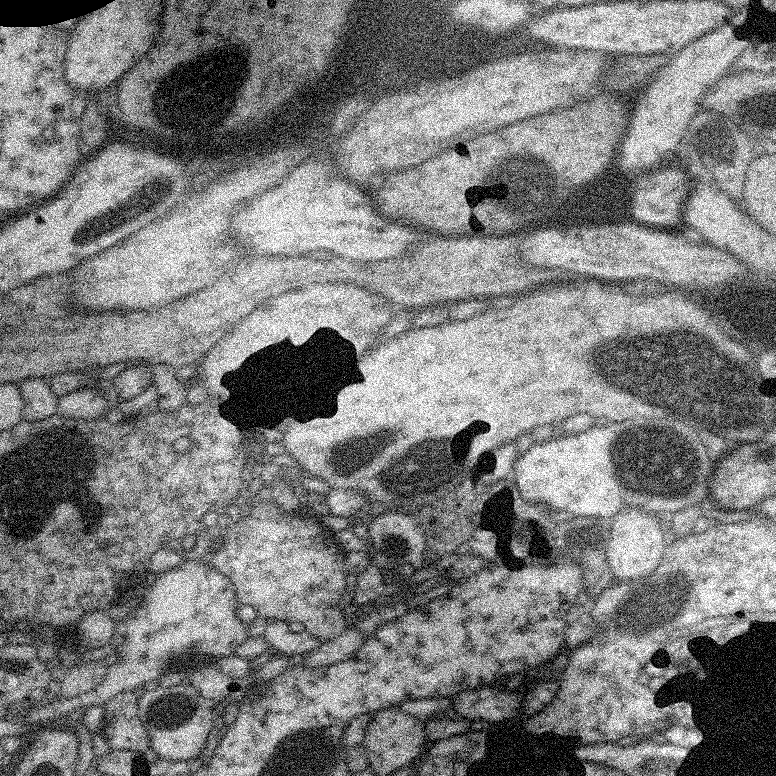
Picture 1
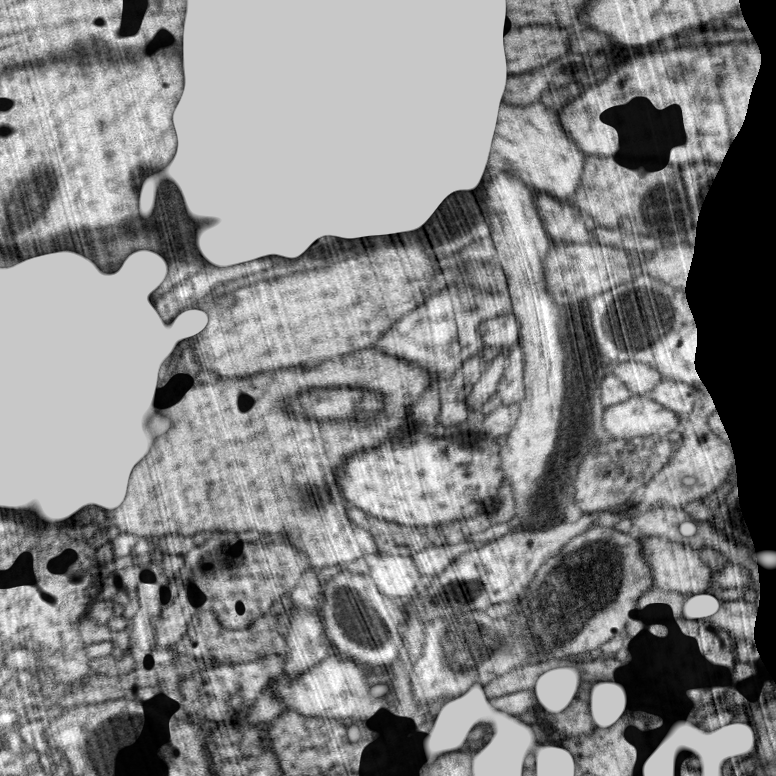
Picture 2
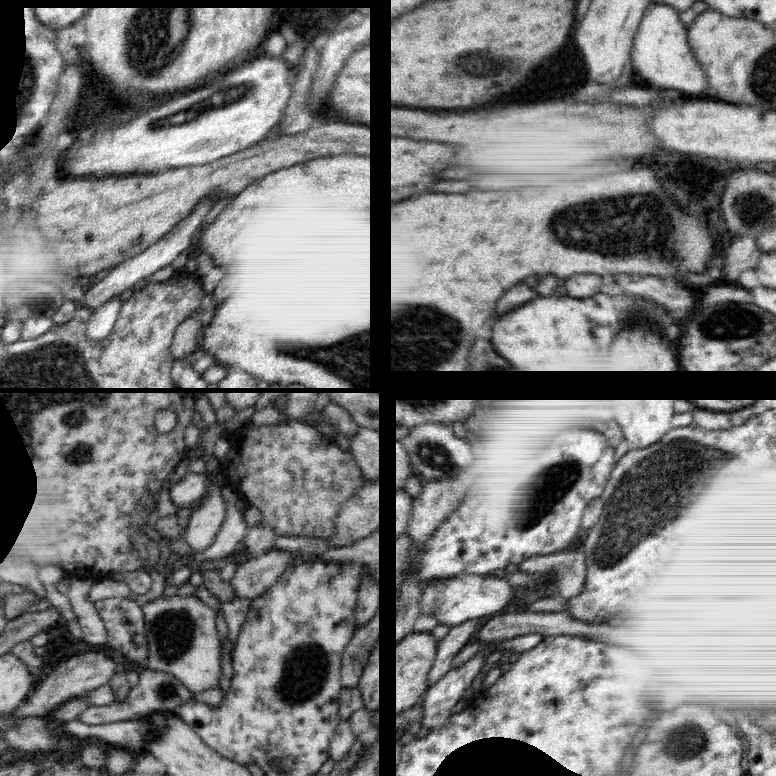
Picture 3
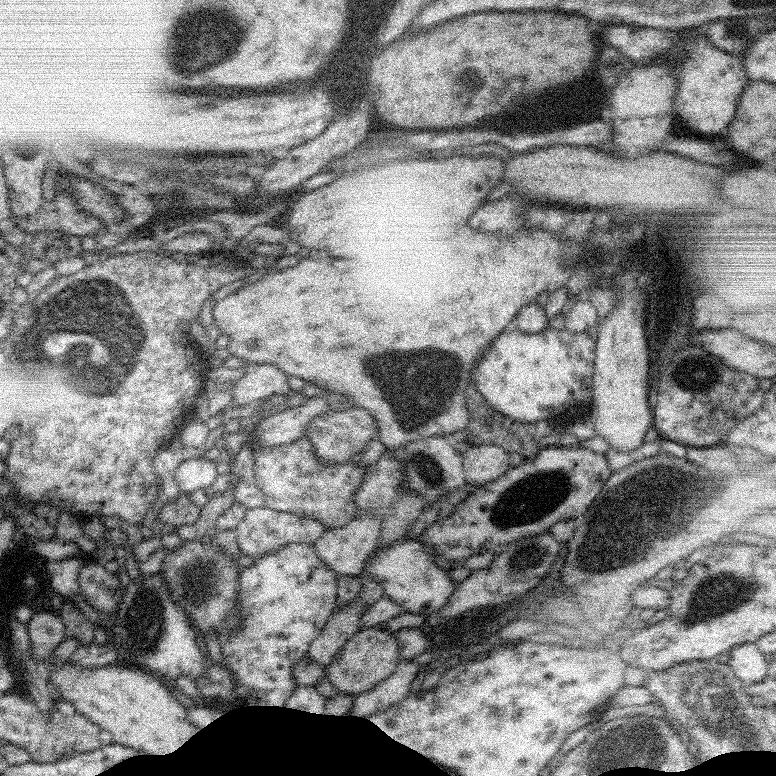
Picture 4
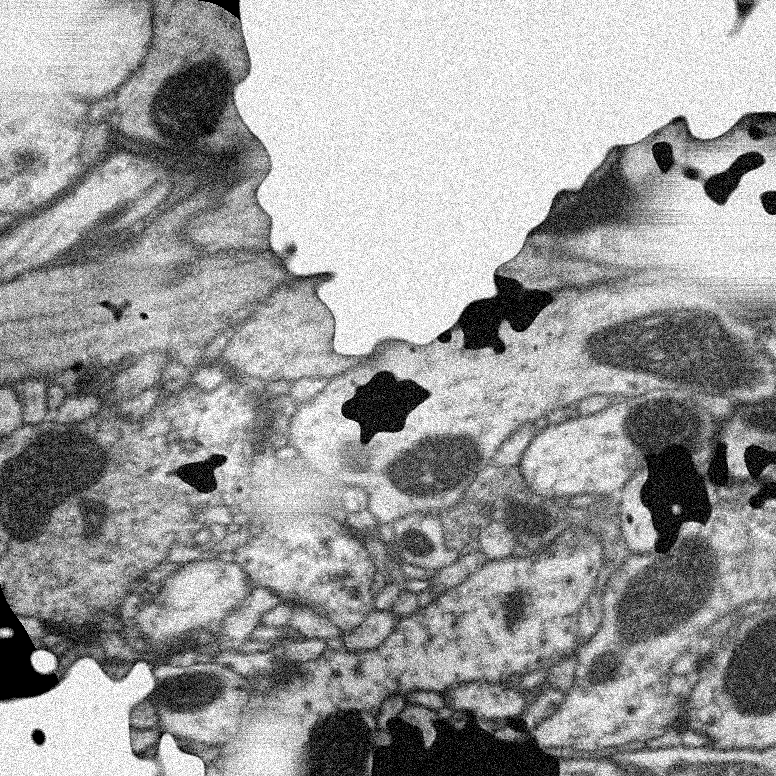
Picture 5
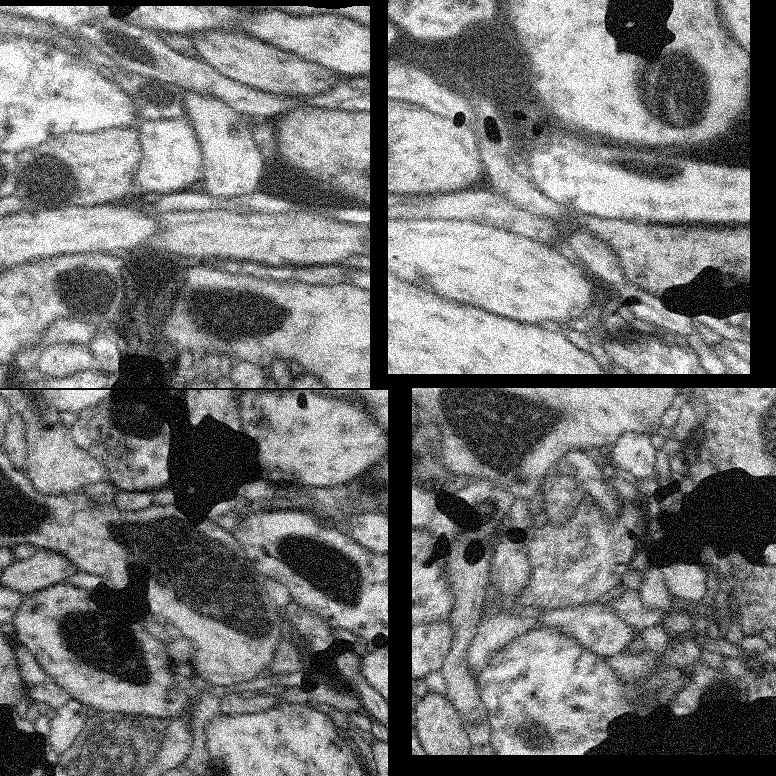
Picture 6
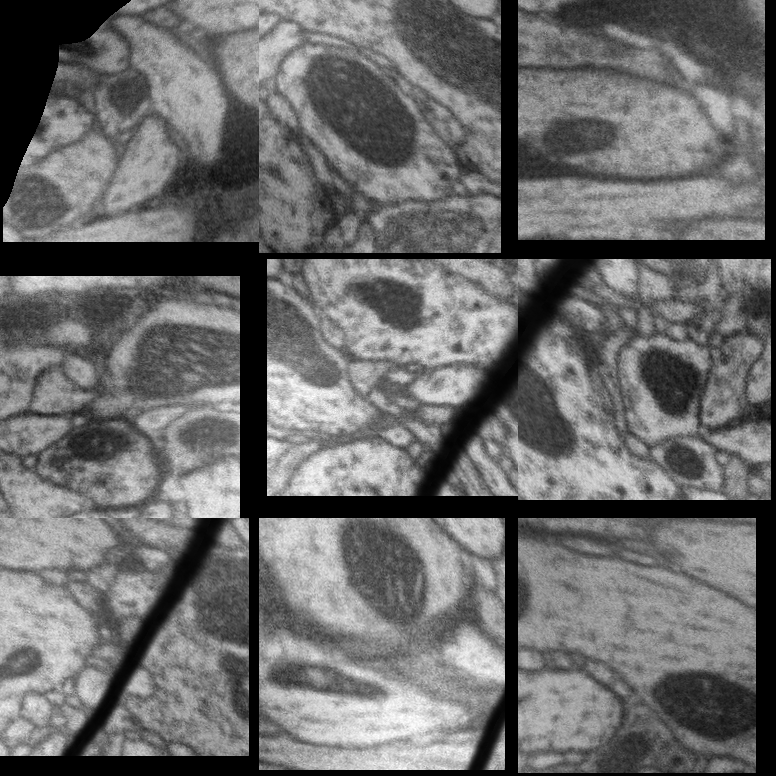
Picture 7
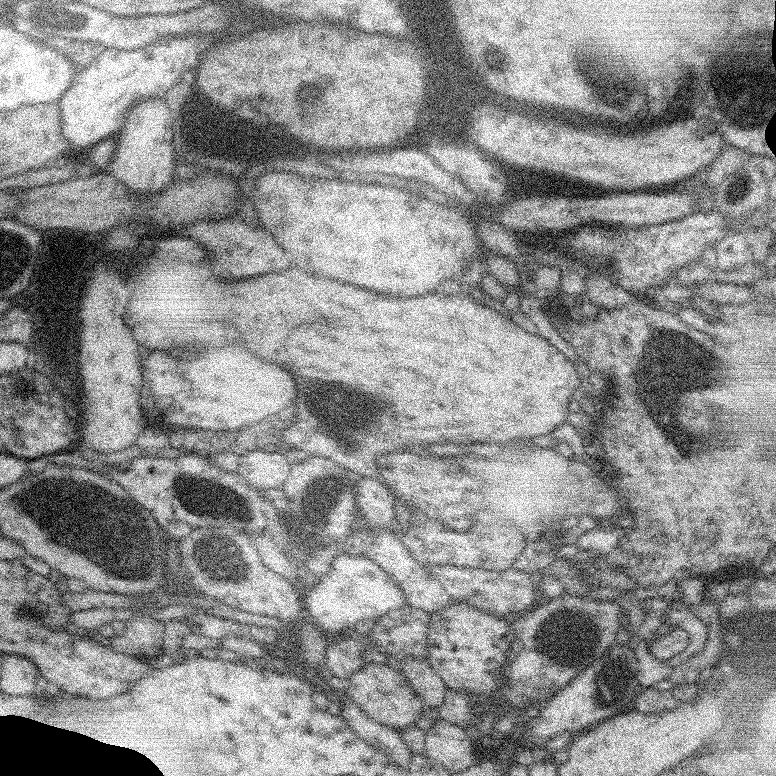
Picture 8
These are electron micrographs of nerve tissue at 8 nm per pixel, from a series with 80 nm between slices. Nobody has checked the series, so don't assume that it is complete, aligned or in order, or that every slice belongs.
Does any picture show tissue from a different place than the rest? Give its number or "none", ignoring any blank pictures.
none

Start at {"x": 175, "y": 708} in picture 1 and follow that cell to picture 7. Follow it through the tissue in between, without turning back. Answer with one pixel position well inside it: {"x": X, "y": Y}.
{"x": 660, "y": 383}

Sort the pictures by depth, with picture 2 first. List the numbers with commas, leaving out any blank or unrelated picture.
2, 8, 4, 6, 3, 7, 5, 1

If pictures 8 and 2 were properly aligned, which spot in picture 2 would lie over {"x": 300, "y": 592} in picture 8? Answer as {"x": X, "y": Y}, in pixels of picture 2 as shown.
{"x": 401, "y": 691}

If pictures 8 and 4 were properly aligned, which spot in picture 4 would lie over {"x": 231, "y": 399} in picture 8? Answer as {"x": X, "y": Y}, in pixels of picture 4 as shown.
{"x": 515, "y": 388}

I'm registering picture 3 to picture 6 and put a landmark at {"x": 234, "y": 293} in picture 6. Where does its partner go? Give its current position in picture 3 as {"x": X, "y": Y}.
{"x": 600, "y": 205}

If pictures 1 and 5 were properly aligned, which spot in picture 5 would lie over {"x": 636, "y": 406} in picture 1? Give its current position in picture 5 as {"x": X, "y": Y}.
{"x": 649, "y": 381}

